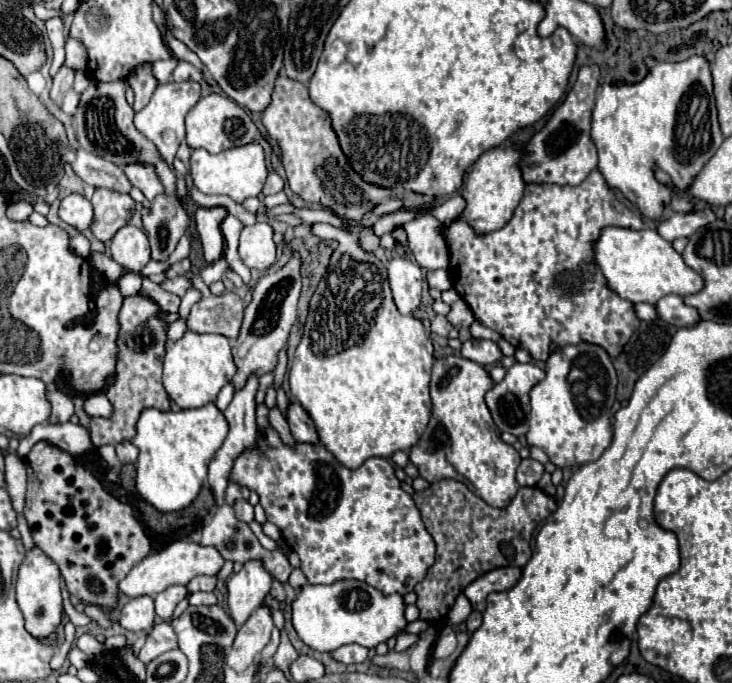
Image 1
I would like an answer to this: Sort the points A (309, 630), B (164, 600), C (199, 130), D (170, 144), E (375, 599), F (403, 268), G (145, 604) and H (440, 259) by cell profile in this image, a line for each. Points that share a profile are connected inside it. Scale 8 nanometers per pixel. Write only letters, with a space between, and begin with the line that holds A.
A E
B
C
D
F
G
H

